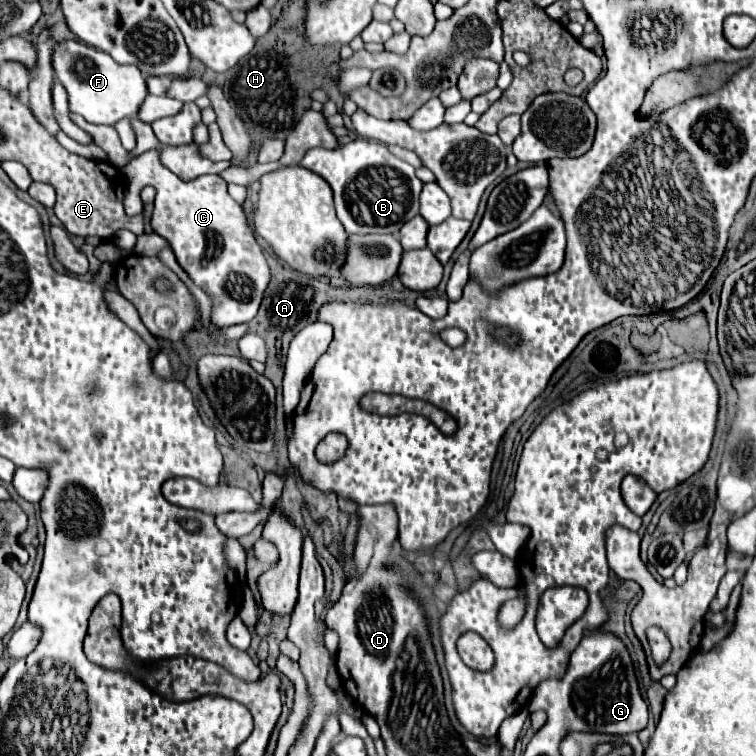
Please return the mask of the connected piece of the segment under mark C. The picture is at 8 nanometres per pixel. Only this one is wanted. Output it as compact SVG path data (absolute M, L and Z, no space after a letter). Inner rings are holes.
M155 150L137 156L123 166L121 172L127 182L147 182L155 186L157 196L151 228L169 242L179 266L193 284L215 298L211 324L215 328L227 328L253 320L271 274L253 230L247 226L243 208L227 192L227 182L215 174L183 182L161 164Z

